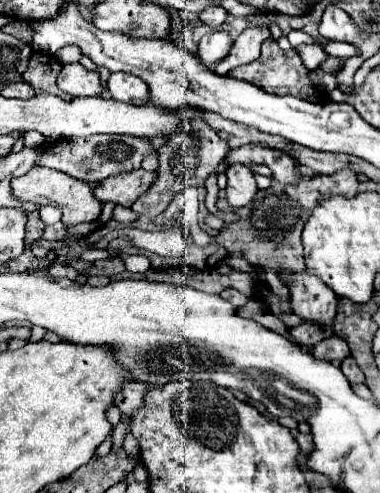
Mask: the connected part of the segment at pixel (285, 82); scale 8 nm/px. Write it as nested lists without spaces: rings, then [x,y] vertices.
[[[265,40],[263,46],[261,46],[261,56],[251,62],[251,64],[245,64],[245,66],[237,66],[229,72],[231,78],[239,78],[239,80],[245,80],[269,94],[279,94],[279,96],[297,96],[301,100],[309,100],[309,102],[321,102],[321,100],[327,100],[327,92],[325,90],[317,90],[315,84],[311,82],[309,78],[309,70],[303,66],[297,50],[287,50],[283,52],[275,40]]]

